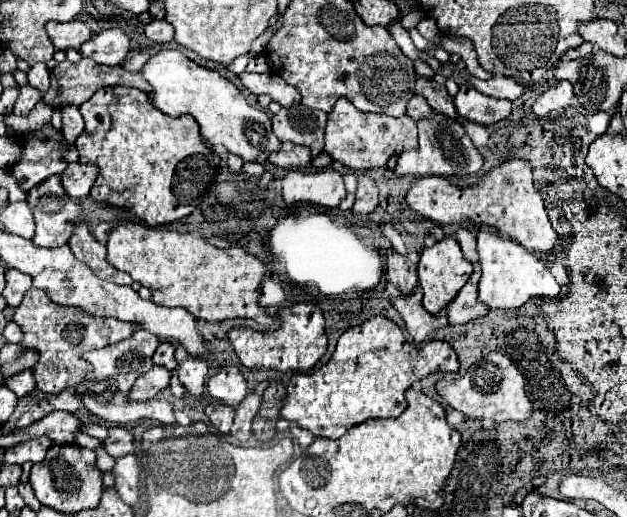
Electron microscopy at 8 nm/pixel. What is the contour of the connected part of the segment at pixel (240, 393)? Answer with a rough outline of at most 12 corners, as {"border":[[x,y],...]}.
{"border":[[230,362],[210,376],[214,400],[236,408],[248,394],[242,372]]}

